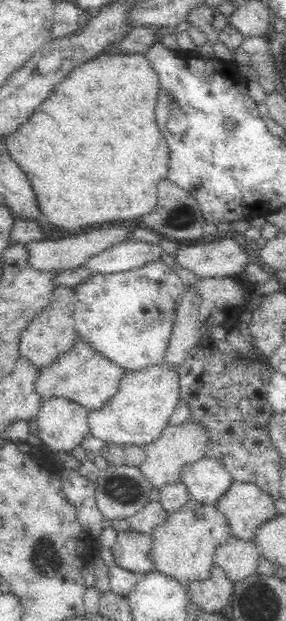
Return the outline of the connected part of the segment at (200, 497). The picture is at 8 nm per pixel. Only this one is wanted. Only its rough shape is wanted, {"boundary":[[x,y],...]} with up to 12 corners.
{"boundary":[[211,456],[185,463],[191,499],[215,505],[234,481]]}

